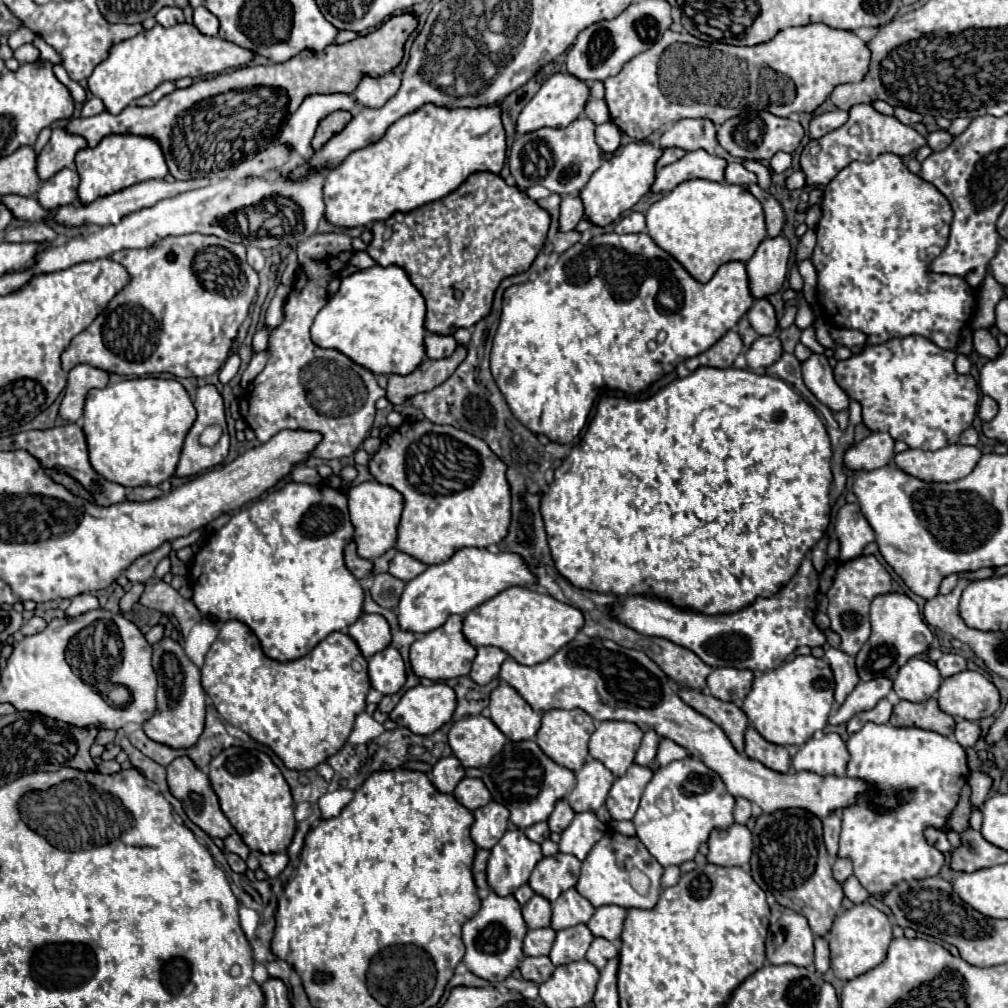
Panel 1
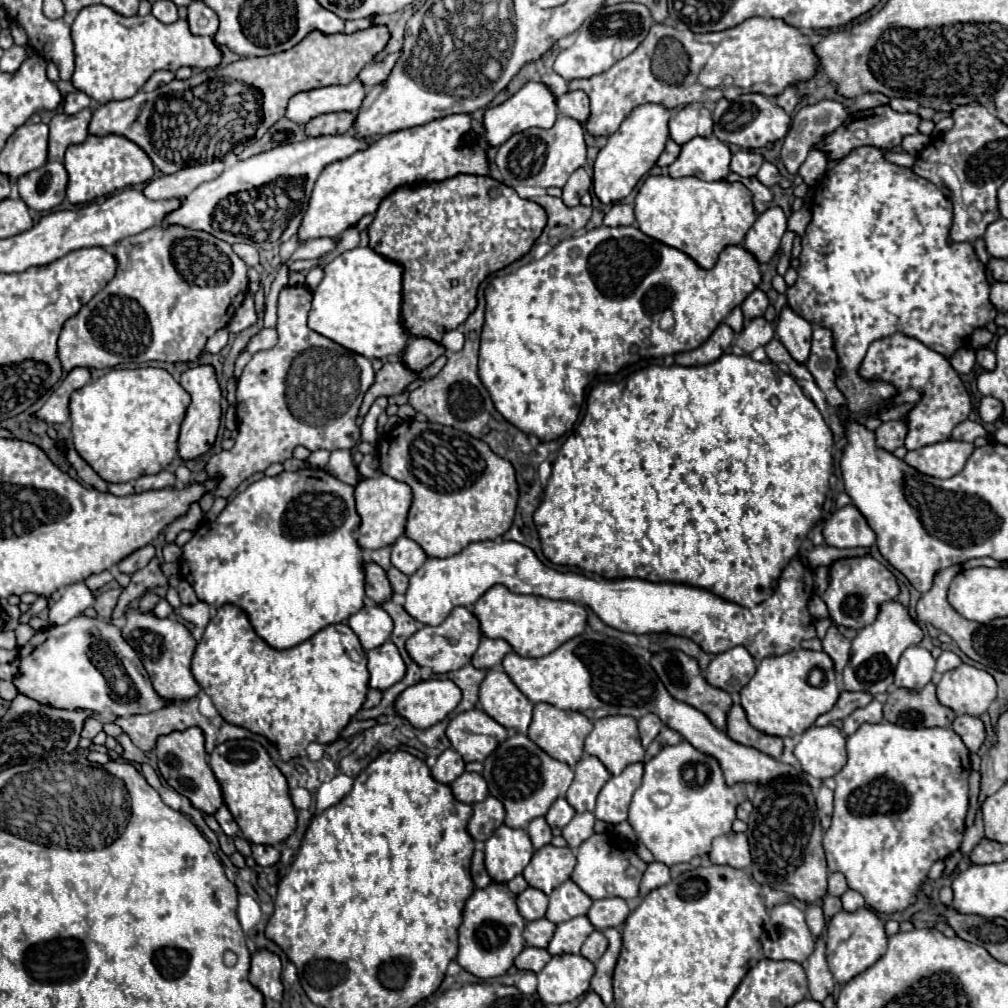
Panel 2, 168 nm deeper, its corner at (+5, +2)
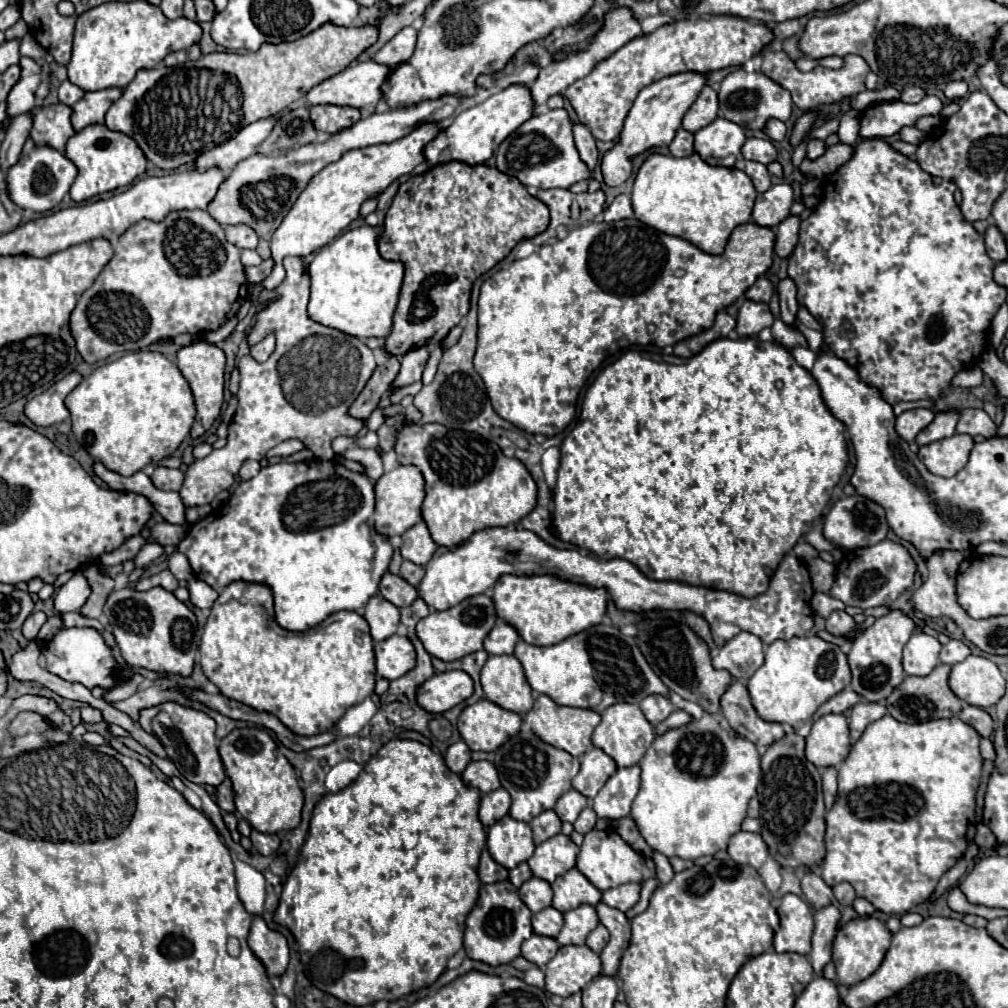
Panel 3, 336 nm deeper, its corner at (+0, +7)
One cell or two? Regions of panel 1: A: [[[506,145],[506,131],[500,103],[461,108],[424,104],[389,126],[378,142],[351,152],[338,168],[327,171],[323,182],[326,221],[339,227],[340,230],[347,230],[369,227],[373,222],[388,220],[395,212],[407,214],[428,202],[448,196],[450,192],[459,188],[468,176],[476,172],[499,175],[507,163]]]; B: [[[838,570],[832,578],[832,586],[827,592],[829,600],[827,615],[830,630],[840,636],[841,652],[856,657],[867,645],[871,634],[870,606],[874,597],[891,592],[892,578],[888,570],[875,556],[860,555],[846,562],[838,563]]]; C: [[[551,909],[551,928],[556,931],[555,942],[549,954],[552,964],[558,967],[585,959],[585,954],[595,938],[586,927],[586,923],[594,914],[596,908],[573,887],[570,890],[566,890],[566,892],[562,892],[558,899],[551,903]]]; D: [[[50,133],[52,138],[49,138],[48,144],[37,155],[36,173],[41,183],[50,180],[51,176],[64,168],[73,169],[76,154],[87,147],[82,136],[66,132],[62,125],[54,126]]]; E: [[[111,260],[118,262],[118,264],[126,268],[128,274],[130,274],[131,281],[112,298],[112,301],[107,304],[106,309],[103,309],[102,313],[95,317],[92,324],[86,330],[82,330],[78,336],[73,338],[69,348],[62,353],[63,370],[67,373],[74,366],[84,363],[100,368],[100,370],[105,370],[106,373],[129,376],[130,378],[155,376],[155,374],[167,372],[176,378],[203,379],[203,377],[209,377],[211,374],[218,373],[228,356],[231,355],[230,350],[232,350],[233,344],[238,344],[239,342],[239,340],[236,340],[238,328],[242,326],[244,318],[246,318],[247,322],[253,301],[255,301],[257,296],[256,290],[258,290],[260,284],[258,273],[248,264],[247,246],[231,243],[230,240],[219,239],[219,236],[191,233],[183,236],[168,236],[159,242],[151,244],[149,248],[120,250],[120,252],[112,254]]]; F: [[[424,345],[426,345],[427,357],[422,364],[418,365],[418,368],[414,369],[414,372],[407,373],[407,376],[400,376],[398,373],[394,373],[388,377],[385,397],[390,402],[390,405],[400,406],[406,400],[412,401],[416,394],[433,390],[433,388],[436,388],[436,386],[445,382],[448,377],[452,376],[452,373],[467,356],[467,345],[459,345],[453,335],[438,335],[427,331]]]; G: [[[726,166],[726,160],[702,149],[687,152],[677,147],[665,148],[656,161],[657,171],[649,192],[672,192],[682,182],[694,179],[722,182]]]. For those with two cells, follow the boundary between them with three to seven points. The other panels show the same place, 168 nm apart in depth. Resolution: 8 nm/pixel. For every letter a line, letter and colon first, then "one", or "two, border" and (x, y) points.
A: one
B: one
C: two, border (585, 925), (578, 923), (556, 931)
D: one
E: one
F: two, border (459, 345), (450, 355), (445, 357), (439, 359), (427, 357)
G: two, border (687, 153), (679, 160), (657, 169)

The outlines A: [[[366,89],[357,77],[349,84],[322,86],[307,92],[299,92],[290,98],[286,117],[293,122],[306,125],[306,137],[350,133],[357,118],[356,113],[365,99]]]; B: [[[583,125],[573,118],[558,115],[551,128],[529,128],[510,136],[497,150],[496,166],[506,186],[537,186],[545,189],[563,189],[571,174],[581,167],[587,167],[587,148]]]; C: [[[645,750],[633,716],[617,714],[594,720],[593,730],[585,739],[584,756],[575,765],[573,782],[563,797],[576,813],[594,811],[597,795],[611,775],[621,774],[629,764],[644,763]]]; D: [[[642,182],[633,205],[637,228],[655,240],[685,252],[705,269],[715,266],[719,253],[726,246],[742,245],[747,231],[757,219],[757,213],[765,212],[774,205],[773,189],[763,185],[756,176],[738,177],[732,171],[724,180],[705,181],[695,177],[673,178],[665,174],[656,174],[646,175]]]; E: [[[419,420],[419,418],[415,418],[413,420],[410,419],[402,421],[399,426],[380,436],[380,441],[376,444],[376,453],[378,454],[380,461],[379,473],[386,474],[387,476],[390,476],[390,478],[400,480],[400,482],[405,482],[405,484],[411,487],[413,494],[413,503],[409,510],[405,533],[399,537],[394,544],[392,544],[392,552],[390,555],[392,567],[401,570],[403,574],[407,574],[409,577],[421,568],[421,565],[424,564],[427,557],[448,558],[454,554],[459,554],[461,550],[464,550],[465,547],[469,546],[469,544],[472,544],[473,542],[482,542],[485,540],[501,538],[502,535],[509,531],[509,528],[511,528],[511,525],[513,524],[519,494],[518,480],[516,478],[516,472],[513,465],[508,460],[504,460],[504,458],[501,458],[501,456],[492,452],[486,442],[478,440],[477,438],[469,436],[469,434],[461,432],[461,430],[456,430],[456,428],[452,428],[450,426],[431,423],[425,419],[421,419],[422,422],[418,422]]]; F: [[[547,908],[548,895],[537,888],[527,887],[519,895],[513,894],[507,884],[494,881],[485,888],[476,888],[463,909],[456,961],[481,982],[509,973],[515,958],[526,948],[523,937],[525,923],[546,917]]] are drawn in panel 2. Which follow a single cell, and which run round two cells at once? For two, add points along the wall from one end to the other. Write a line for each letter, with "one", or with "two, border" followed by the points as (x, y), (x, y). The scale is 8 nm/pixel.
A: two, border (355, 113), (346, 110), (321, 113), (315, 115), (305, 124)
B: one
C: two, border (584, 753), (588, 752), (594, 755), (612, 774)
D: two, border (726, 179), (730, 181), (739, 180), (749, 190), (756, 213)
E: two, border (404, 534), (410, 537), (427, 556)
F: two, border (516, 895), (515, 903), (518, 913), (526, 921)

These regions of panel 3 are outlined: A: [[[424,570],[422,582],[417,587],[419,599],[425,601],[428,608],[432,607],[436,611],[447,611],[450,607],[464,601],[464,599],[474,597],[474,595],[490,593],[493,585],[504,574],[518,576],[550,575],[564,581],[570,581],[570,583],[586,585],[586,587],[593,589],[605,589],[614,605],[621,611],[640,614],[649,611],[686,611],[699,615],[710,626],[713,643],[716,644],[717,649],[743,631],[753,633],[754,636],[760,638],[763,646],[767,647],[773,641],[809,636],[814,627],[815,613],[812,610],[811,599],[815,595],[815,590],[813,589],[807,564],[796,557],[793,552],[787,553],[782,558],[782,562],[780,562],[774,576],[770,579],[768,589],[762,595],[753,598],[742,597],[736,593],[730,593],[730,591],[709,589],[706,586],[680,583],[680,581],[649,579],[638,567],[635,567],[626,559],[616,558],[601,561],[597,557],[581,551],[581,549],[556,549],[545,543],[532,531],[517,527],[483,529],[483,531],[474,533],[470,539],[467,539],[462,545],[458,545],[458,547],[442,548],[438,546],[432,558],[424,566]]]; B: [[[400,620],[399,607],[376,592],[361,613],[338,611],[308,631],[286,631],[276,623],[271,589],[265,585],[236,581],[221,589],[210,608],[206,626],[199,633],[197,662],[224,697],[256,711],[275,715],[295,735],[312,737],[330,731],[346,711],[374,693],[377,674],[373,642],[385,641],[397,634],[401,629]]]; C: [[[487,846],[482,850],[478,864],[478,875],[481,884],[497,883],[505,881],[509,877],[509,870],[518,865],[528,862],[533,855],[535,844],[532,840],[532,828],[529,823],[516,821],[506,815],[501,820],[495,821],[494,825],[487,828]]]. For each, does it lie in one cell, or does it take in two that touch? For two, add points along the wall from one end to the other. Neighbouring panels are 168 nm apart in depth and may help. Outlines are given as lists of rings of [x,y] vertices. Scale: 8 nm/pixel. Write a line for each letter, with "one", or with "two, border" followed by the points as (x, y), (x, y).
A: one
B: two, border (361, 612), (368, 627), (373, 641)
C: two, border (486, 847), (489, 854), (496, 861), (509, 869)

